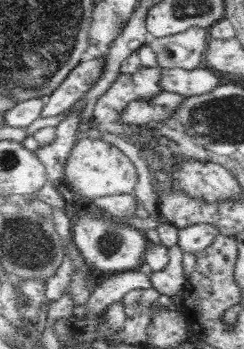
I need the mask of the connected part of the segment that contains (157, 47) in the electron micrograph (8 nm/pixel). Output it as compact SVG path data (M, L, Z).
M194 27L164 38L149 36L145 46L154 55L154 66L161 70L182 68L192 71L204 65L207 42L208 30Z

